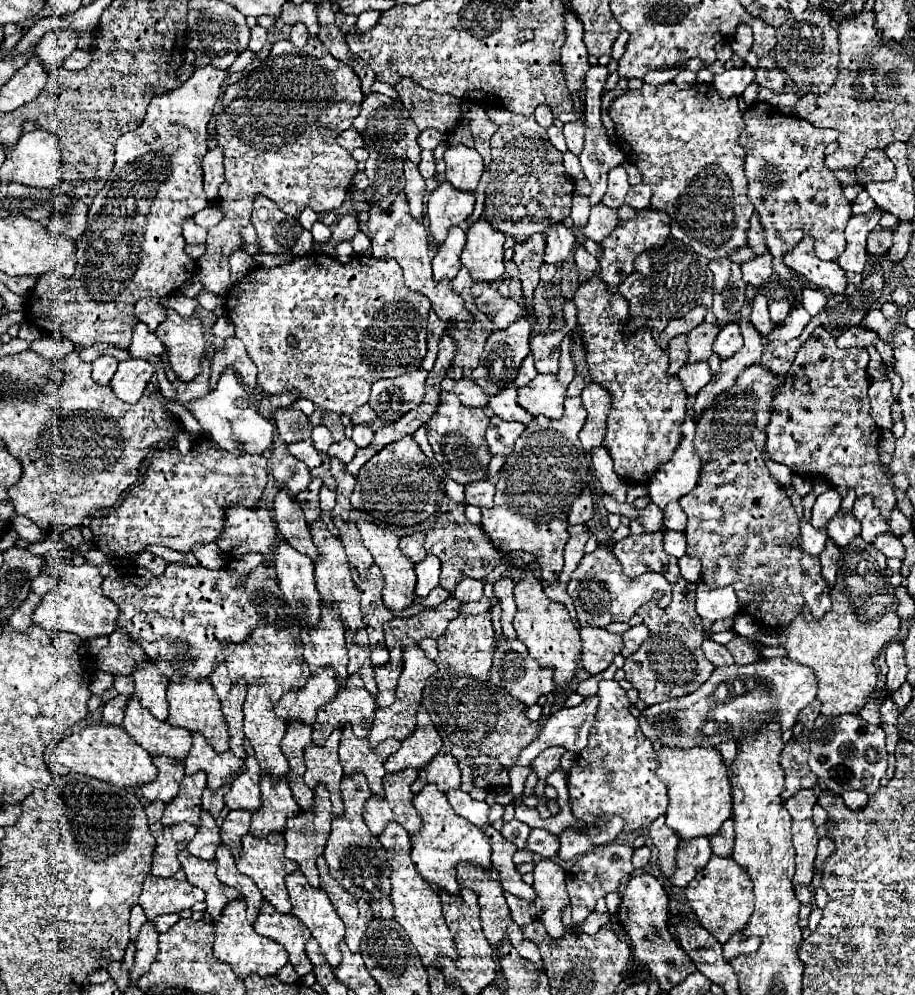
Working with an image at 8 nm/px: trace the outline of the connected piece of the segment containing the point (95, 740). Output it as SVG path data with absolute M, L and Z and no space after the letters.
M94 725L64 737L62 741L56 743L52 759L68 767L70 771L96 777L116 787L142 787L148 781L154 781L158 773L150 755L122 727L112 725Z

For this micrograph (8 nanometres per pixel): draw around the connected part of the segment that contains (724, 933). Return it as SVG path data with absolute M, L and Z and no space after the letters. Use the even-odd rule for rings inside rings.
M712 857L694 881L686 887L686 897L690 901L692 911L696 913L698 921L706 931L710 931L716 941L722 945L738 931L744 929L748 923L752 909L754 909L754 895L752 895L752 881L748 879L746 871L732 861L732 857Z

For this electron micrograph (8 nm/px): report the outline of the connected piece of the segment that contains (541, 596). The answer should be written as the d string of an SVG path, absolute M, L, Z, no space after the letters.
M524 573L524 577L516 583L514 597L518 605L518 613L514 617L514 629L518 633L518 639L524 641L530 657L536 659L542 667L556 669L556 675L554 675L556 689L558 691L566 689L570 683L574 683L578 675L580 653L582 653L580 633L574 621L570 619L568 609L562 603L550 601L542 589L542 583L532 573Z

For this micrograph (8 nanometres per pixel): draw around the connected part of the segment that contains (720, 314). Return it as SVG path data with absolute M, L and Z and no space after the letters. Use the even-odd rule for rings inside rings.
M714 292L713 294L712 312L716 315L717 322L720 325L740 321L740 313L730 313L720 293Z

